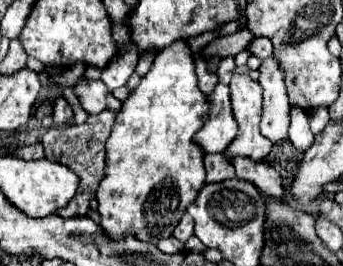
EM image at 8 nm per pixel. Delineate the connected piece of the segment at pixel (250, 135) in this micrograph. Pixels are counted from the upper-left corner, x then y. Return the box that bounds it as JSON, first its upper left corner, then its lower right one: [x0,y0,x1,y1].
[224,73,272,161]

